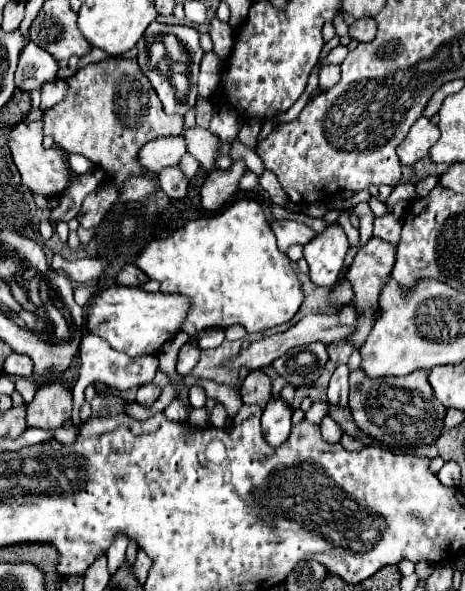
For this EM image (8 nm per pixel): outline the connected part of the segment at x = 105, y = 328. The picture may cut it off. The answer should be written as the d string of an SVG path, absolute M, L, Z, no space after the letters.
M109 287L93 303L89 311L87 331L105 339L113 349L129 357L157 355L161 347L183 329L185 317L191 311L191 299L179 293L147 293L135 287Z

